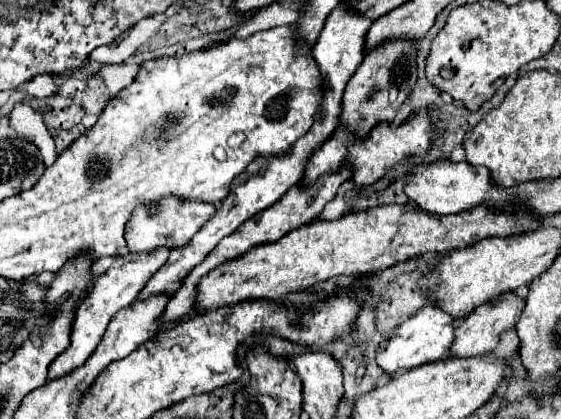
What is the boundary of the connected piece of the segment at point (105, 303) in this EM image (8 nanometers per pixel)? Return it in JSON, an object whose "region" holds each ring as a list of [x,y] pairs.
{"region":[[[156,250],[156,254],[126,254],[120,258],[114,258],[112,266],[94,282],[94,288],[90,290],[90,294],[78,304],[76,308],[76,318],[72,324],[72,334],[70,334],[70,346],[50,364],[48,370],[48,378],[60,378],[68,372],[72,372],[74,368],[82,366],[88,356],[94,352],[94,346],[98,346],[100,338],[104,336],[104,330],[108,328],[108,322],[114,318],[114,314],[132,304],[134,298],[138,296],[138,290],[142,290],[142,286],[146,286],[148,278],[162,268],[162,264],[166,262],[170,250]]]}

